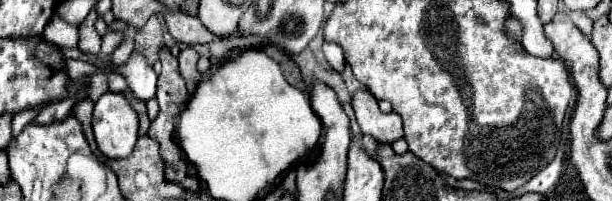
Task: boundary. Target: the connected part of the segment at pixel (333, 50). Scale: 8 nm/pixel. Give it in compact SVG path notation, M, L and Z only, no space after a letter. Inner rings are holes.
M325 41L325 43L323 43L323 53L325 53L329 65L331 65L337 73L341 73L343 67L345 67L345 59L343 59L343 51L341 51L341 47L335 45L335 43Z

